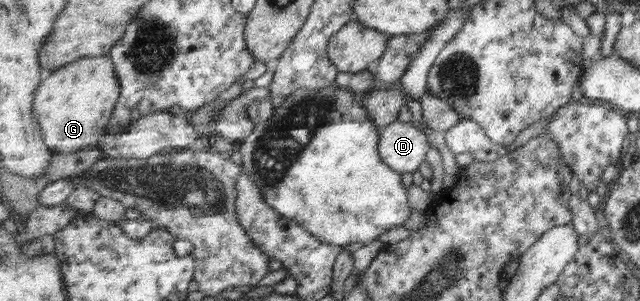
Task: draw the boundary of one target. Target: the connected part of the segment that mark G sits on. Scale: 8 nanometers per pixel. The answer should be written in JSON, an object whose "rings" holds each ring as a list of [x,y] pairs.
{"rings":[[[109,54],[78,58],[77,61],[48,73],[34,97],[34,114],[42,127],[47,147],[60,154],[87,153],[96,149],[101,139],[109,133],[108,123],[121,94],[122,84]]]}

